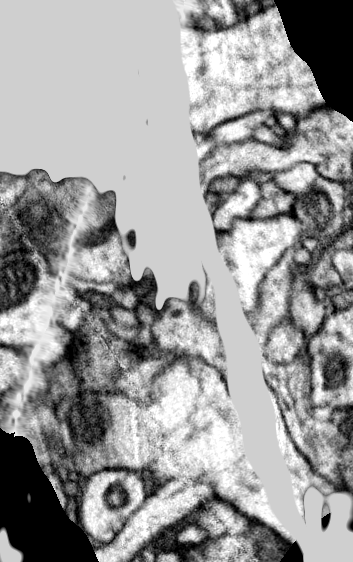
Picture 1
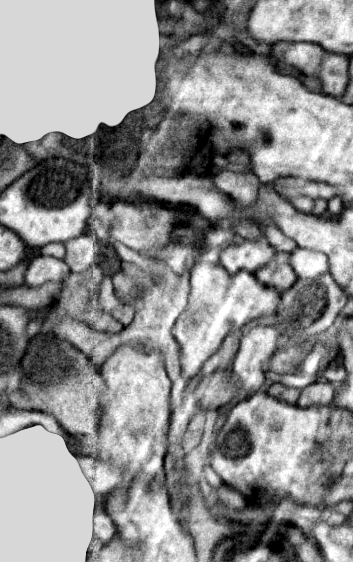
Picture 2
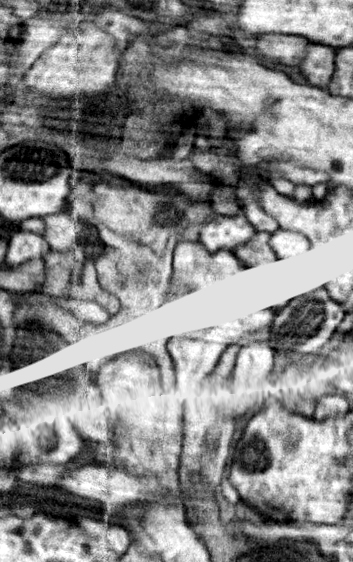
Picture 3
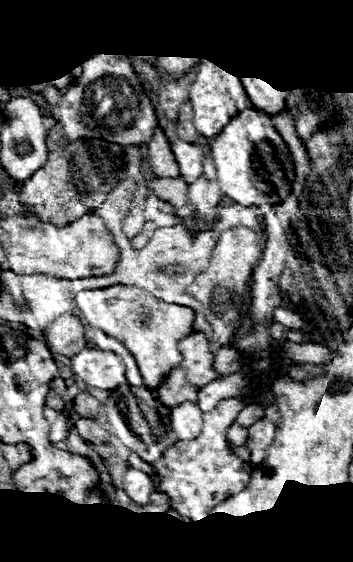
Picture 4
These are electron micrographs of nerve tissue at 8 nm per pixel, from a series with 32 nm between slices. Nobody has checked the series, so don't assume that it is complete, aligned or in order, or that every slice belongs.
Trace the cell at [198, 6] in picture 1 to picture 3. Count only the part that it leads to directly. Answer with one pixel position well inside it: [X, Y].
[289, 50]

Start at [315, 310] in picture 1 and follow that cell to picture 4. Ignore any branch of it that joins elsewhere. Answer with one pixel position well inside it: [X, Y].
[106, 371]

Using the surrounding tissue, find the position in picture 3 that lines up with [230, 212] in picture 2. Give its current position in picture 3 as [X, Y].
[211, 191]

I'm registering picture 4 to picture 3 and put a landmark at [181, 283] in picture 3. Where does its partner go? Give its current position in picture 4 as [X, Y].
[153, 312]

